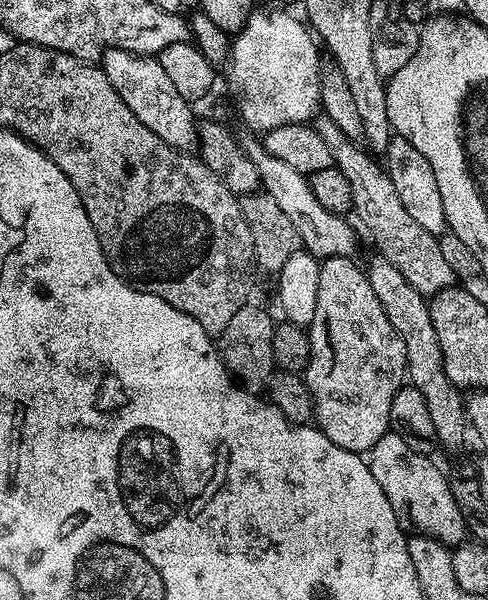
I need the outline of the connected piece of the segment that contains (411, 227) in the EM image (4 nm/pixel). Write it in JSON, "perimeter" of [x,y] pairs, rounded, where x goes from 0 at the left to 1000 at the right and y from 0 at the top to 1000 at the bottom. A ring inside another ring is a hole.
{"perimeter":[[[658,193],[645,203],[643,213],[652,225],[660,225],[668,245],[676,245],[684,280],[701,285],[701,292],[709,292],[709,300],[717,303],[721,355],[732,370],[738,367],[754,380],[754,388],[770,407],[768,420],[807,438],[807,445],[824,452],[832,472],[840,472],[840,478],[848,478],[848,485],[857,485],[873,498],[928,475],[926,447],[906,427],[895,390],[869,383],[836,357],[832,345],[824,345],[824,332],[816,332],[816,318],[807,318],[807,305],[799,305],[781,273],[727,233],[703,223],[672,193]]]}

